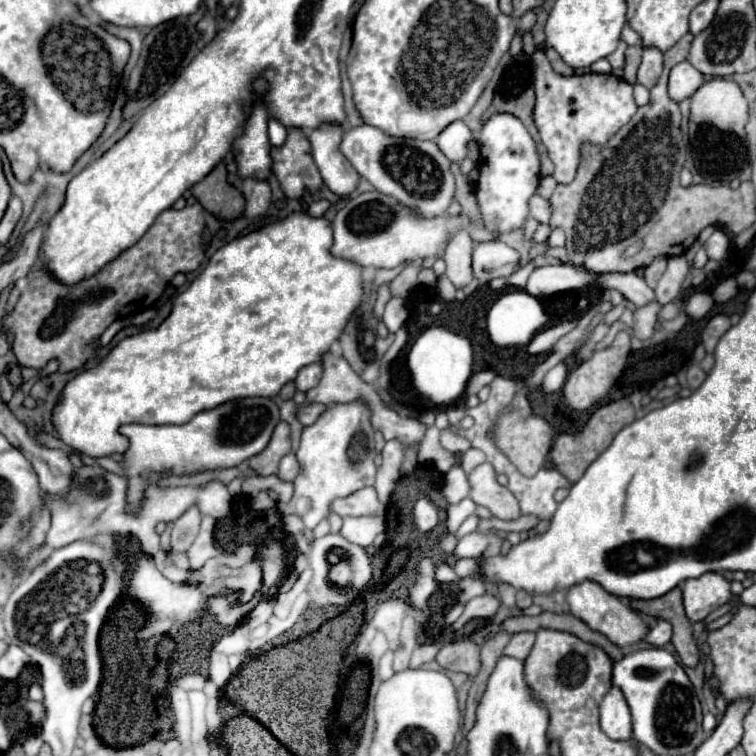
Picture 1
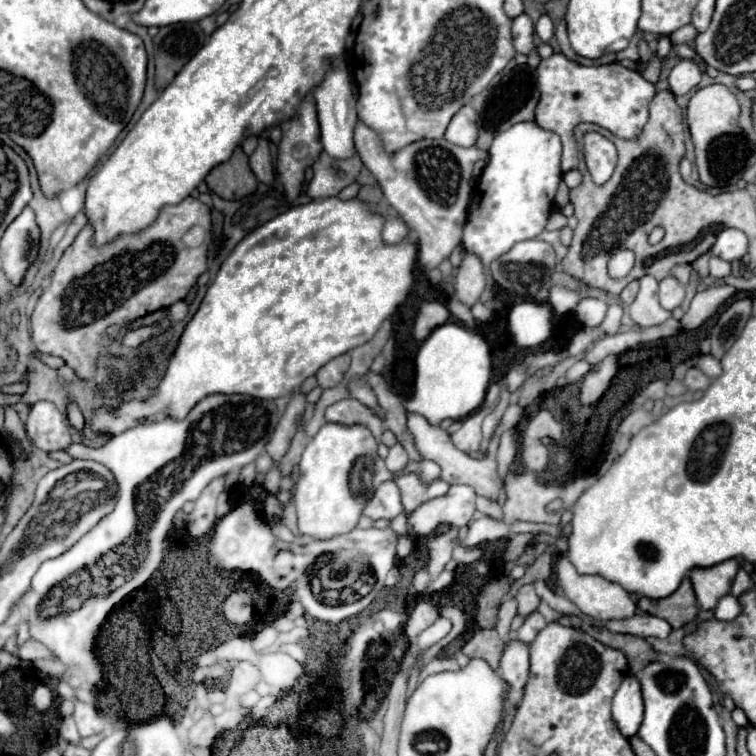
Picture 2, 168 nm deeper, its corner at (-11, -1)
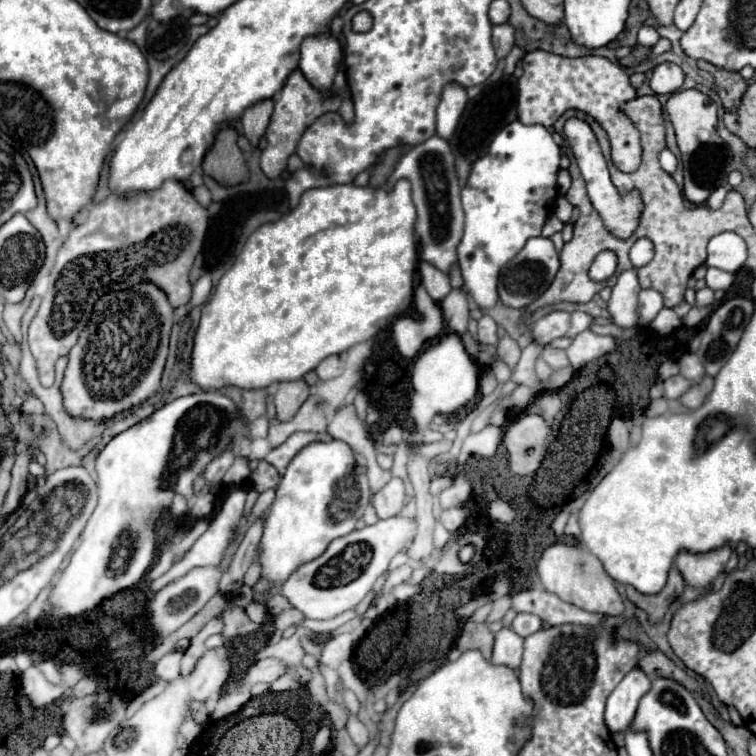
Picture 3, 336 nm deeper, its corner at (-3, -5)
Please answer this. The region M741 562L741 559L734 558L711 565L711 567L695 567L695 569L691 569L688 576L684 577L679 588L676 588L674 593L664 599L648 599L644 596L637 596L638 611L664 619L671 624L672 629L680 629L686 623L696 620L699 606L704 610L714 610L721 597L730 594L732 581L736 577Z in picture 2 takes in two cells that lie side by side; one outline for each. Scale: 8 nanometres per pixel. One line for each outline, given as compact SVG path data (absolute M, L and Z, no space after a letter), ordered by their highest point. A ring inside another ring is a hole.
M727 559L711 567L695 567L688 573L694 589L698 606L706 610L714 610L721 597L729 595L731 584L738 569L741 559Z
M688 576L684 577L679 588L664 599L648 599L637 596L639 613L654 615L671 624L672 629L680 629L698 615L698 601Z

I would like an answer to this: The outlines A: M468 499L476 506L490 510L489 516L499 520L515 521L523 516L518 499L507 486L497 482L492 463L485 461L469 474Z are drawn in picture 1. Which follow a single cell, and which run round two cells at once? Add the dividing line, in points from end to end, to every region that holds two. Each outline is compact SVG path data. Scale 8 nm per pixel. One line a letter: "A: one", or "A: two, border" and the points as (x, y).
A: one

